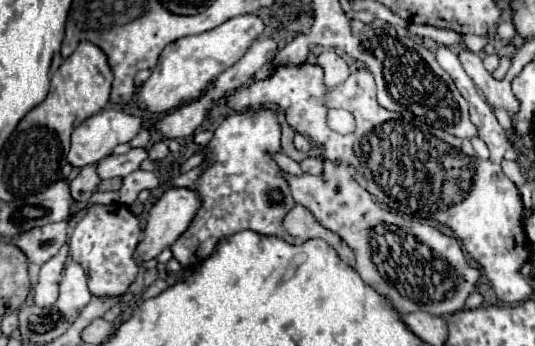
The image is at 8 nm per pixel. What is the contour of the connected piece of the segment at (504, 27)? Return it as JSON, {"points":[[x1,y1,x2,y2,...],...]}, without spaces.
{"points":[[501,22,499,26,497,26,497,34,499,34,499,38,501,40,505,40,505,42,513,42,513,38,515,38,515,26,511,24,511,22]]}

